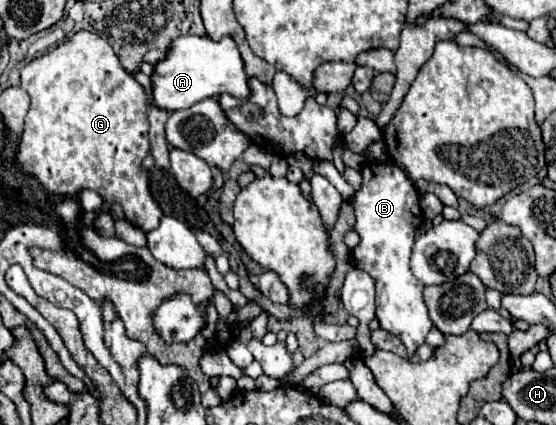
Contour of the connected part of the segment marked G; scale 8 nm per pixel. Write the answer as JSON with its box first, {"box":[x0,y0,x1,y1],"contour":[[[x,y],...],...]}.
{"box":[18,31,162,231],"contour":[[[78,31],[74,37],[58,45],[54,51],[32,59],[20,71],[20,87],[30,95],[32,107],[26,115],[18,163],[34,175],[50,193],[74,197],[80,189],[94,189],[108,203],[120,203],[126,219],[142,231],[158,227],[162,211],[148,189],[148,175],[142,171],[142,161],[150,153],[148,143],[148,95],[142,85],[120,65],[116,53],[96,33]]]}

